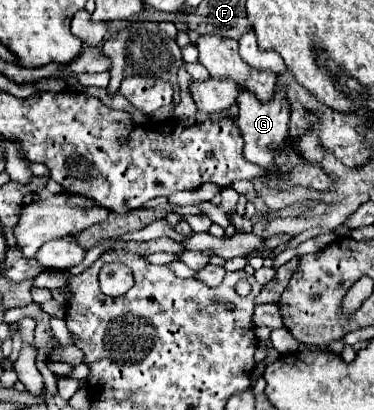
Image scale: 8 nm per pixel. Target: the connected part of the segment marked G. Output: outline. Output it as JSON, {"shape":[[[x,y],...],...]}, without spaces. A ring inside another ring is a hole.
{"shape":[[[279,86],[267,102],[261,102],[251,90],[239,88],[237,104],[239,104],[237,124],[239,124],[239,128],[243,132],[243,140],[245,140],[245,148],[243,148],[245,158],[249,162],[259,164],[263,170],[273,170],[273,166],[275,166],[273,160],[279,154],[279,148],[285,144],[285,136],[289,130],[289,100],[285,96],[285,88]]]}

